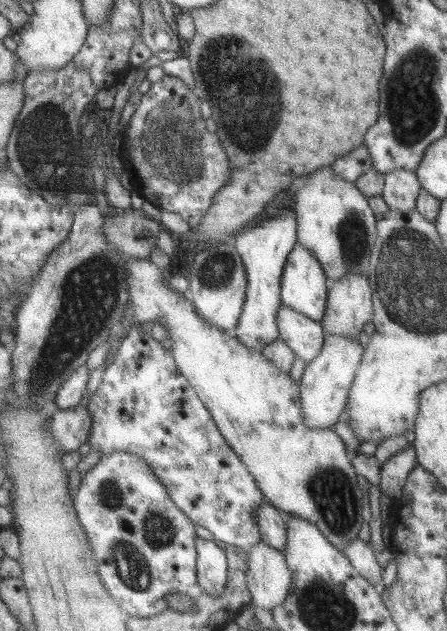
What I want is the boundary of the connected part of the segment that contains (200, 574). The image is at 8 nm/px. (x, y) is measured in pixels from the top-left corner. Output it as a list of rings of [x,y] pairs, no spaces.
[[[197,537],[197,583],[202,591],[218,595],[227,585],[228,561],[224,546]]]

